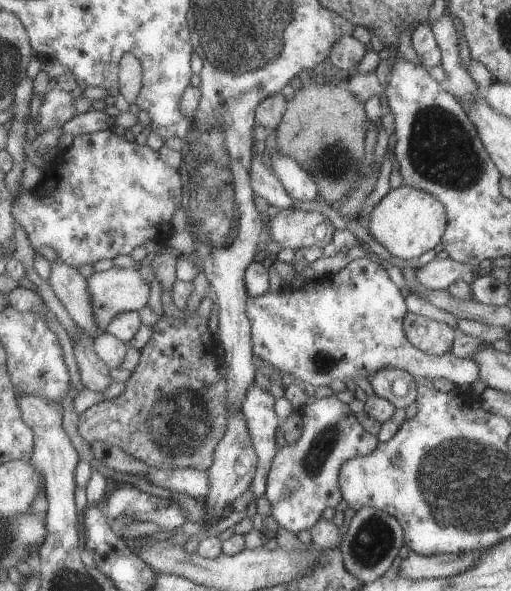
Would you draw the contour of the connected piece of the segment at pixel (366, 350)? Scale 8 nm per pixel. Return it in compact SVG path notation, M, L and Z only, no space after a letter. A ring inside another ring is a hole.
M367 258L354 259L334 274L310 279L304 288L285 287L277 296L269 293L257 297L250 295L247 313L251 320L256 358L273 365L284 375L290 374L313 387L328 385L336 378L352 387L357 376L367 378L382 367L406 371L414 378L445 379L463 389L477 379L477 366L472 359L461 359L448 352L438 356L429 355L408 342L403 333L403 316L407 313L404 299L388 278L386 270Z

